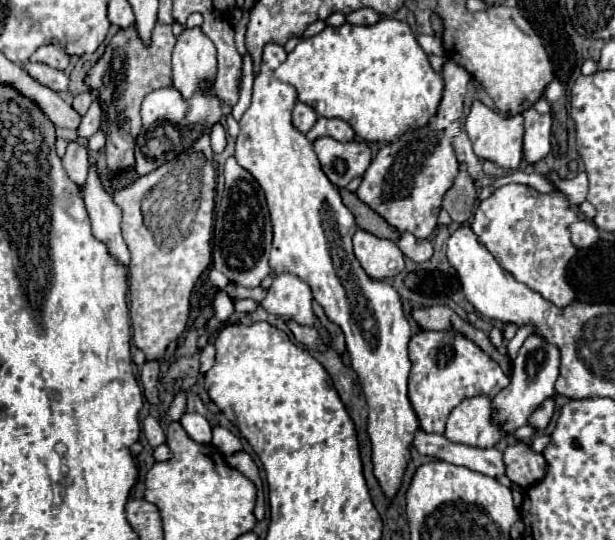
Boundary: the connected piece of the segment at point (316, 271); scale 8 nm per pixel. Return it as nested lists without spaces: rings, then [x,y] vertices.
[[[267,45],[263,49],[261,71],[253,83],[253,101],[251,101],[251,107],[245,111],[245,115],[239,121],[241,133],[235,143],[235,159],[241,163],[241,167],[245,167],[257,179],[257,183],[261,185],[267,197],[267,207],[269,207],[271,225],[273,225],[273,245],[271,245],[271,255],[269,255],[271,269],[275,273],[293,273],[299,279],[303,279],[311,287],[313,299],[323,307],[327,319],[339,325],[345,333],[351,367],[361,381],[363,395],[369,407],[369,429],[367,431],[373,443],[375,477],[379,485],[383,487],[385,495],[395,495],[395,491],[401,485],[403,471],[411,459],[409,447],[413,441],[413,431],[419,429],[417,415],[411,409],[411,403],[407,397],[407,375],[411,369],[411,361],[407,355],[407,343],[411,337],[409,321],[405,317],[405,309],[401,305],[397,291],[383,281],[371,279],[353,255],[351,237],[357,231],[355,217],[341,203],[339,189],[333,187],[333,183],[329,183],[329,179],[321,171],[313,145],[291,123],[291,111],[297,103],[295,89],[287,83],[281,83],[279,79],[273,79],[273,69],[279,67],[285,59],[287,59],[287,51],[281,45]]]

